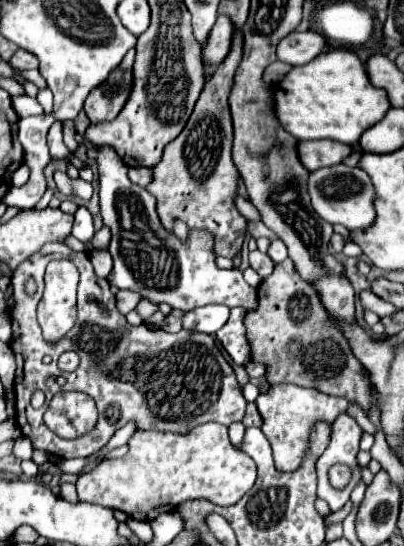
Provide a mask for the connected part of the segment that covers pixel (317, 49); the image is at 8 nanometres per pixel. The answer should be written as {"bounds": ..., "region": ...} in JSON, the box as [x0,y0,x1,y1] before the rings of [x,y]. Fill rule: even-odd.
{"bounds":[277,30,327,66],"region":[[[297,30],[297,32],[291,32],[289,36],[285,36],[277,44],[277,58],[291,66],[303,66],[303,64],[309,64],[311,60],[315,60],[325,50],[325,44],[327,42],[319,32]]]}

